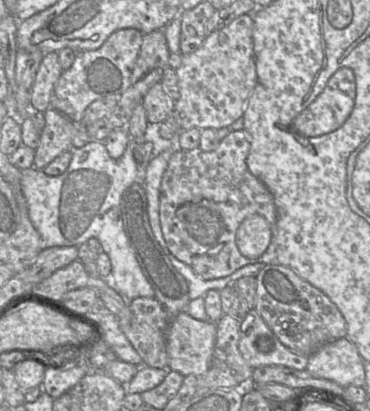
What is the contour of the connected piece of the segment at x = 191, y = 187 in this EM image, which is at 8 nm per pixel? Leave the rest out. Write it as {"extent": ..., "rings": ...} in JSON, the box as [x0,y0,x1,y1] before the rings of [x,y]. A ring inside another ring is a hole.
{"extent":[159,129,278,280],"rings":[[[244,129],[231,131],[213,151],[203,151],[199,147],[175,151],[163,174],[160,185],[159,218],[166,245],[177,259],[190,266],[204,280],[230,276],[250,264],[269,265],[277,261],[278,230],[275,202],[268,188],[249,171],[246,162],[249,150],[249,133]],[[253,214],[259,214],[268,221],[271,241],[263,255],[258,258],[246,258],[237,247],[236,233],[241,222]]]}

